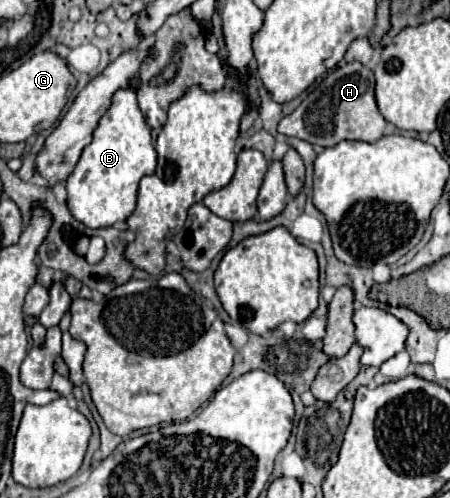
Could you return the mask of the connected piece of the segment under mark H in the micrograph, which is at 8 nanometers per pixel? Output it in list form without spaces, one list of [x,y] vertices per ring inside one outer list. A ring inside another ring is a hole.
[[[360,62],[338,66],[316,80],[300,106],[278,124],[278,132],[306,140],[316,148],[330,148],[342,140],[376,142],[384,136],[384,128],[386,120],[374,100],[374,74]]]

